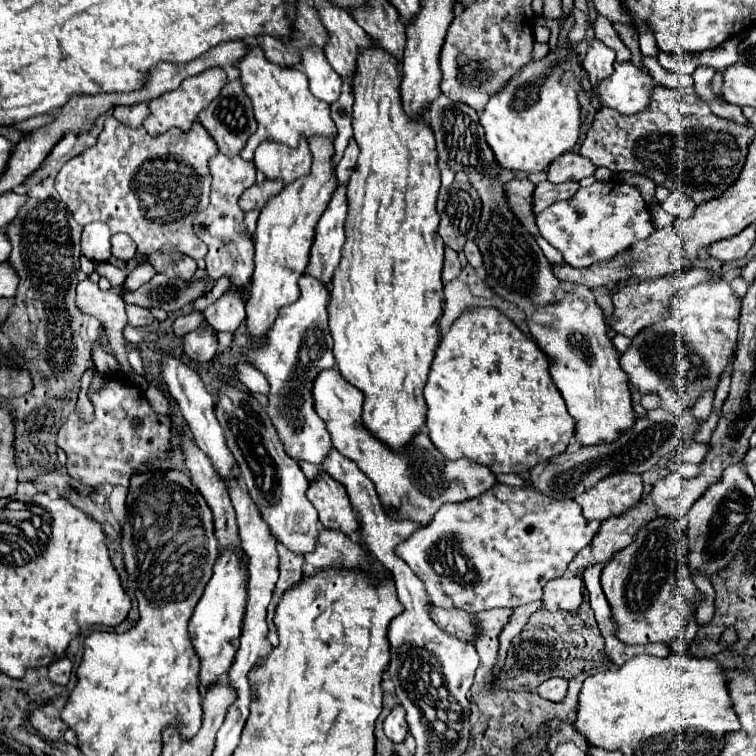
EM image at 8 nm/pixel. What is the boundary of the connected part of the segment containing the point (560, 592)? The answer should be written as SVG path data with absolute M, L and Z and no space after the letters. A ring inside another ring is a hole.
M564 575L550 581L544 587L544 607L548 611L576 611L582 603L582 577L580 575Z

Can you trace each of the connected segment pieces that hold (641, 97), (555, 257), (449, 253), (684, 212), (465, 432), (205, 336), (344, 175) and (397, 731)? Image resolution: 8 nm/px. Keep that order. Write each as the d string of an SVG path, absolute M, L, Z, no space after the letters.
M616 61L614 75L598 85L598 97L604 107L616 109L622 115L634 115L650 105L656 81L648 71L632 61Z
M536 237L536 241L538 241L538 245L540 245L540 249L544 251L544 255L546 255L546 259L552 263L552 265L564 265L564 257L562 257L562 253L558 253L546 239L542 239L542 237Z
M446 249L446 255L444 255L444 271L442 271L442 281L448 283L450 279L458 277L460 273L460 261L458 261L458 253L454 249Z
M672 191L670 197L662 203L662 209L668 211L674 219L680 219L680 217L688 219L690 215L694 215L696 205L694 205L694 201L688 195L684 195L680 191Z
M468 307L450 327L448 333L442 335L440 347L436 351L430 375L428 375L428 383L424 387L424 399L428 405L428 413L426 413L426 427L428 427L428 435L432 439L432 443L438 447L438 451L442 455L446 455L448 459L470 459L474 463L482 463L488 465L494 473L520 473L526 469L532 469L534 465L538 465L540 461L552 459L556 455L560 455L566 447L570 437L574 435L574 419L570 417L570 413L566 411L566 403L562 401L562 395L558 393L558 387L554 385L550 371L548 371L548 357L544 355L544 351L538 347L538 343L534 339L528 339L516 325L512 319L508 319L502 311L498 311L496 307Z
M210 327L196 329L184 335L184 351L190 359L210 361L218 351L218 335Z
M352 137L352 139L348 141L348 147L346 147L346 151L344 151L342 161L340 161L338 167L336 167L336 177L338 177L340 183L348 183L350 173L352 173L352 169L354 169L354 165L356 165L356 157L358 157L358 145L356 145L356 141L354 141L354 137Z
M396 705L392 709L392 713L384 719L384 733L390 741L394 743L402 743L408 729L406 729L406 711L402 705Z

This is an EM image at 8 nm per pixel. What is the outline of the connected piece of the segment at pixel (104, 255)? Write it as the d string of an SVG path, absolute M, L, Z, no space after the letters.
M92 222L82 231L82 253L92 263L104 263L112 257L111 233L105 223Z

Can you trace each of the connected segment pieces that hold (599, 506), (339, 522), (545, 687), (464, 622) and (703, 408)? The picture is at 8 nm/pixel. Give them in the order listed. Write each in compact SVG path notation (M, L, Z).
M616 473L602 479L590 491L576 497L576 503L584 509L586 519L604 521L618 517L626 509L634 507L642 495L642 479L634 473Z
M322 471L314 481L310 481L308 499L316 507L320 515L320 523L326 529L338 529L346 535L358 531L360 523L352 511L346 491L328 473Z
M550 679L538 687L538 695L550 701L562 701L562 697L566 697L566 689L568 689L566 679Z
M434 607L432 609L432 617L434 621L448 633L472 641L476 635L476 621L470 613L466 611L458 611L458 609L442 609L442 607Z
M708 389L706 393L702 393L702 397L698 397L698 401L694 401L692 407L692 415L700 421L706 421L710 411L712 411L712 401L714 401L714 391L716 389Z

